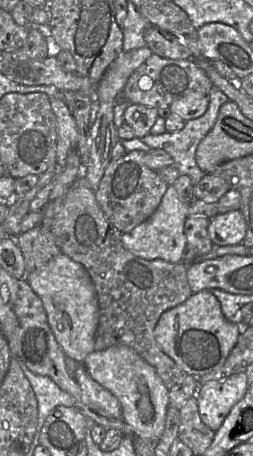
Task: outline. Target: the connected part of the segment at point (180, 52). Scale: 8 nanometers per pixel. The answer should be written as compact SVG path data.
M148 26L144 32L146 47L160 57L173 60L191 58L190 51L183 46L176 36L155 26Z

